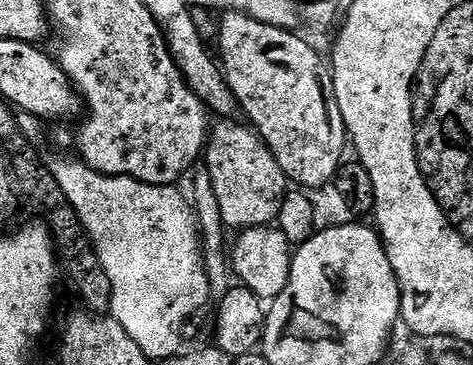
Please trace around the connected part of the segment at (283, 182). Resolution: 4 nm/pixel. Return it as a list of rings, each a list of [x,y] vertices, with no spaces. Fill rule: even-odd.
[[[223,119],[216,122],[219,123],[216,126],[215,124],[212,126],[203,154],[205,170],[211,177],[222,219],[228,228],[235,227],[237,231],[243,231],[249,227],[270,226],[277,221],[285,194],[289,189],[289,180],[258,132],[246,124],[243,126],[235,121],[237,120]]]

